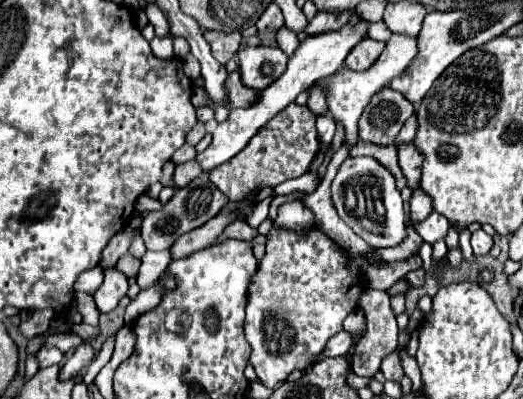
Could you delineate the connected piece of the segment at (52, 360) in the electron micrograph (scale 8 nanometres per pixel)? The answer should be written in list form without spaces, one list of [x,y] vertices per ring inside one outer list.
[[[44,345],[40,351],[38,351],[38,361],[40,361],[40,367],[50,367],[50,365],[56,365],[60,363],[64,357],[64,353],[54,347],[54,345]]]

